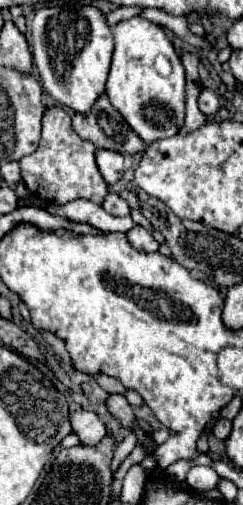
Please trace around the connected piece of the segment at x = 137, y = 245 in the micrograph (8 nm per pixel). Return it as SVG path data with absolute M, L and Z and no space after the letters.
M133 226L131 230L127 230L127 240L135 250L143 250L143 252L155 252L159 250L159 242L143 228L143 226Z

